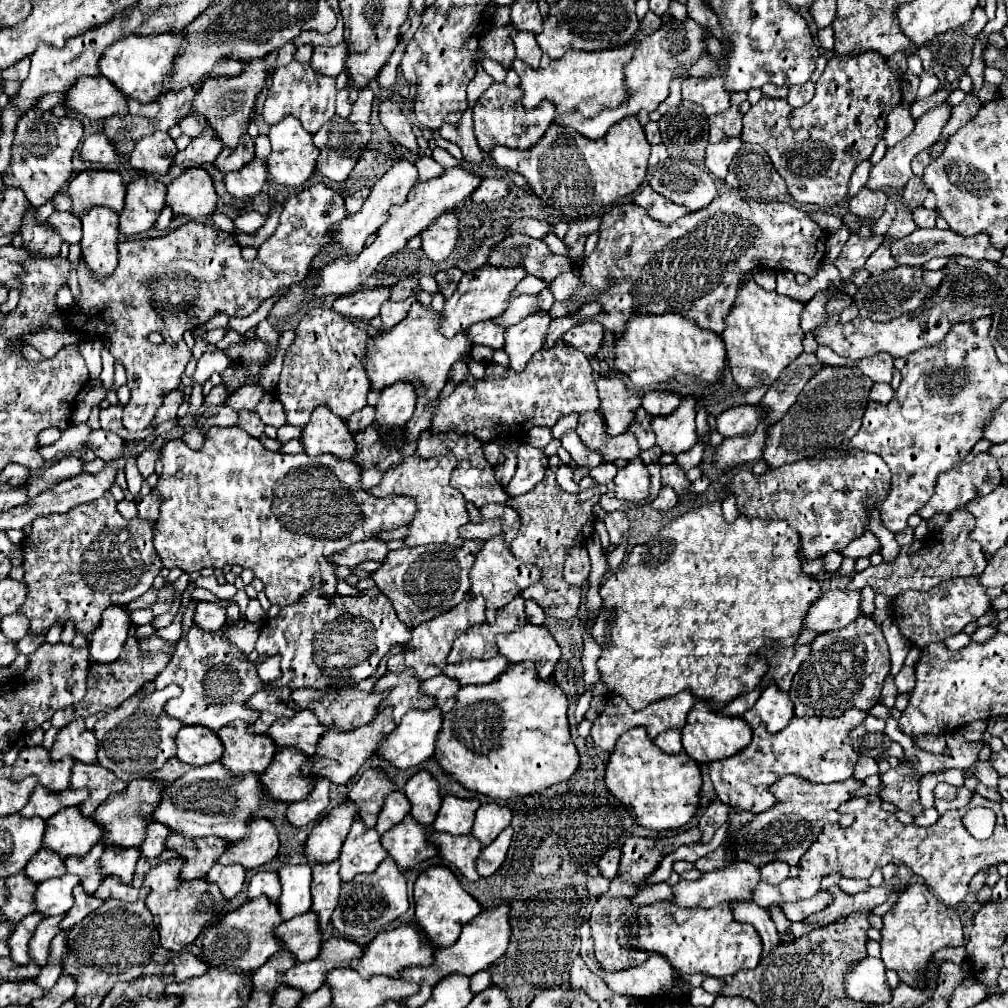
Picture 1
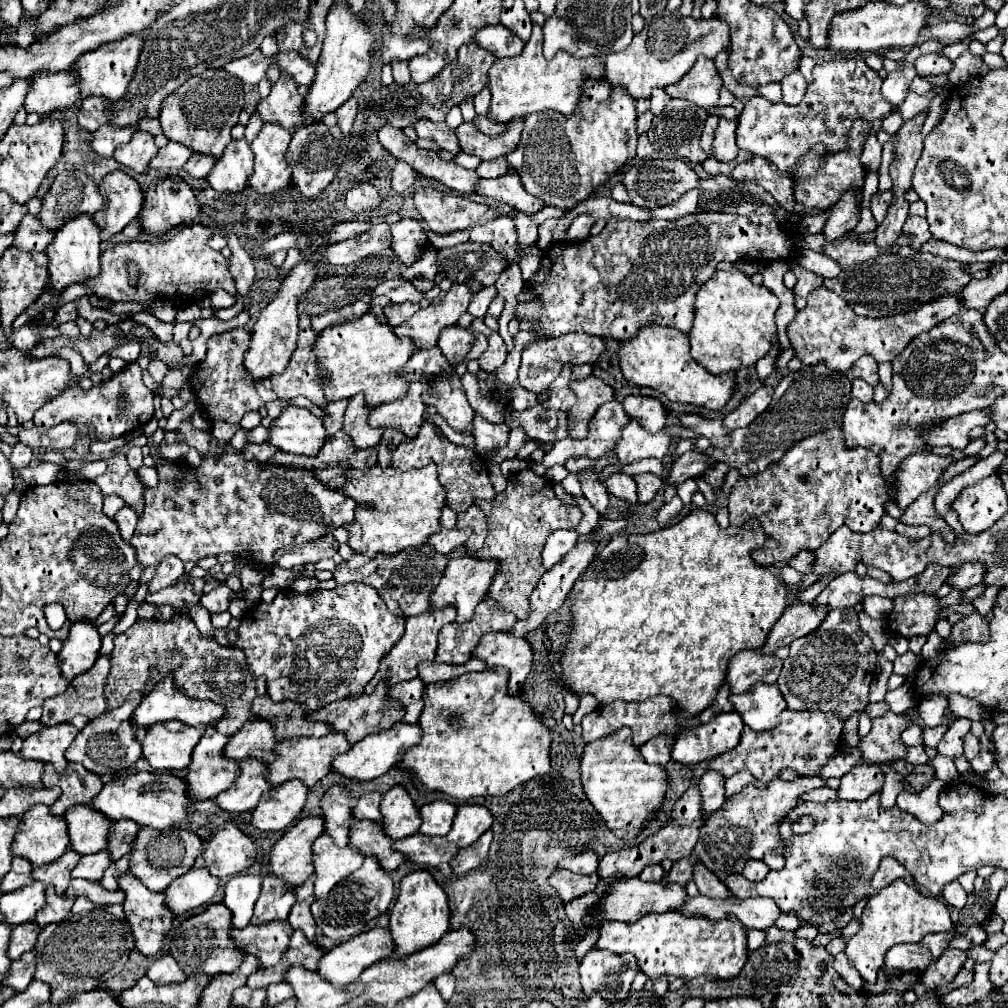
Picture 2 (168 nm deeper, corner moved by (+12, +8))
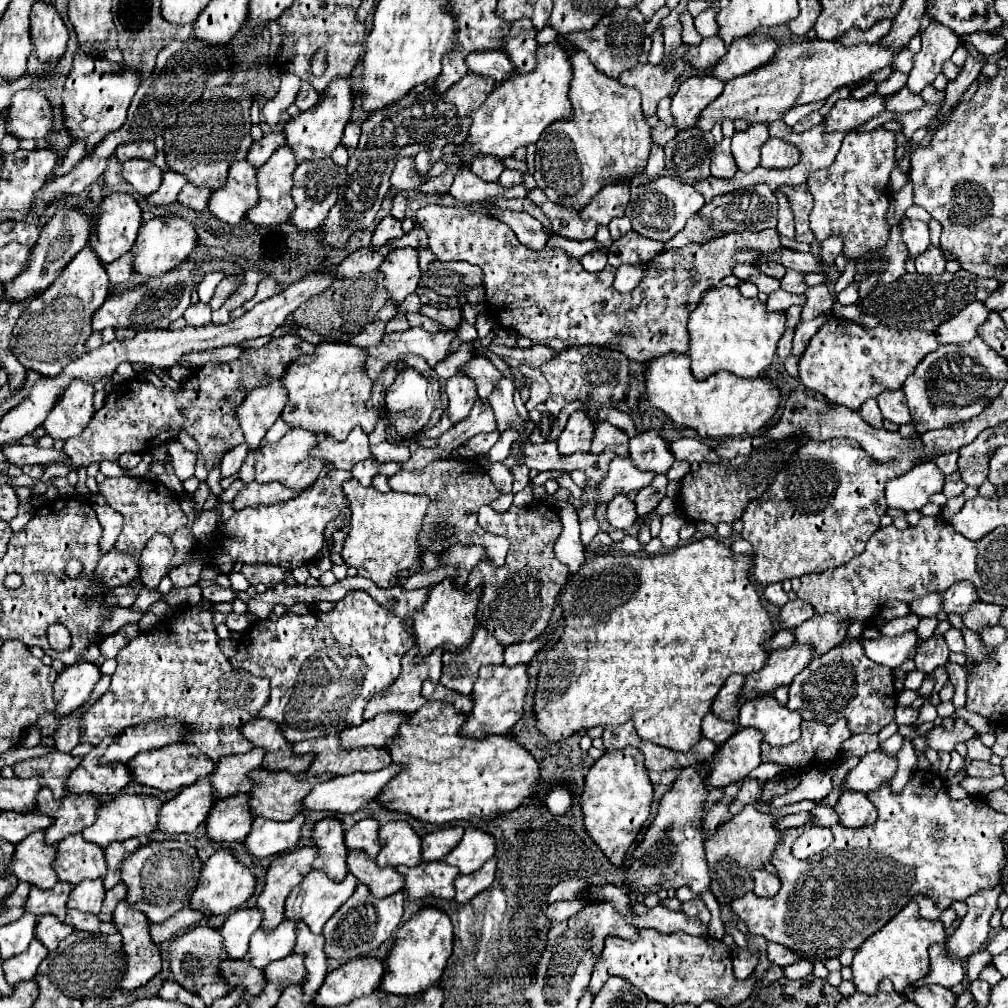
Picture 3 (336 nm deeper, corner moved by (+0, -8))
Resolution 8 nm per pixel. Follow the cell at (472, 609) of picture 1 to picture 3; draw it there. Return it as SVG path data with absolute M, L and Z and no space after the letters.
M414 650L404 654L400 676L388 692L376 694L368 702L368 708L364 710L364 720L370 720L380 712L416 712L420 706L424 706L426 698L420 694L422 682L426 678L430 678L432 682L440 680L442 654L444 652L432 652L432 656L426 656L416 664Z

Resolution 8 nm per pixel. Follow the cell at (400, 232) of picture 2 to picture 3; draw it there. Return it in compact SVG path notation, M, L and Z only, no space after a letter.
M396 248L392 250L382 266L380 272L386 276L384 286L390 292L392 302L402 302L408 294L412 294L420 282L420 268L418 268L418 250L416 248Z

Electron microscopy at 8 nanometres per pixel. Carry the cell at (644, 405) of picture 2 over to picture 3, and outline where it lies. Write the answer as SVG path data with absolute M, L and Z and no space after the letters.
M658 430L638 432L630 438L630 456L640 470L652 470L656 474L666 474L676 460Z

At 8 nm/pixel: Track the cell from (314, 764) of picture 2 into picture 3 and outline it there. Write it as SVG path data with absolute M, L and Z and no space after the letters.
M264 768L254 770L252 780L256 782L250 790L250 806L254 816L266 816L272 820L292 820L292 816L304 812L304 796L314 788L314 784L324 782L332 776L308 776L308 772L264 772Z

